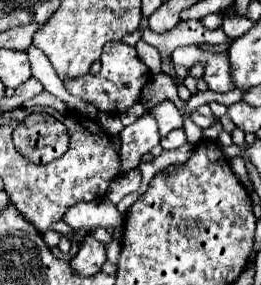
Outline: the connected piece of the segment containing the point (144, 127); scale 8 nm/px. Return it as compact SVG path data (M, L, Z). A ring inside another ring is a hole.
M145 112L141 118L137 118L135 124L121 130L121 172L129 172L131 168L137 168L141 156L149 152L153 146L159 144L159 126L157 120Z

